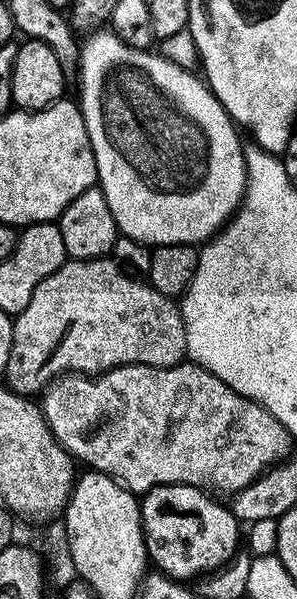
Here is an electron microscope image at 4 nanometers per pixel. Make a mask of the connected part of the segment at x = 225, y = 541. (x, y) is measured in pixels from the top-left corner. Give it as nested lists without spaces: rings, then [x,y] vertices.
[[[156,485],[145,494],[141,501],[143,539],[147,542],[147,556],[150,564],[158,572],[171,577],[174,581],[187,583],[190,582],[190,577],[199,579],[204,575],[214,573],[235,556],[240,548],[241,522],[236,519],[224,502],[222,505],[219,501],[222,500],[208,495],[204,490],[195,489],[191,485]]]

